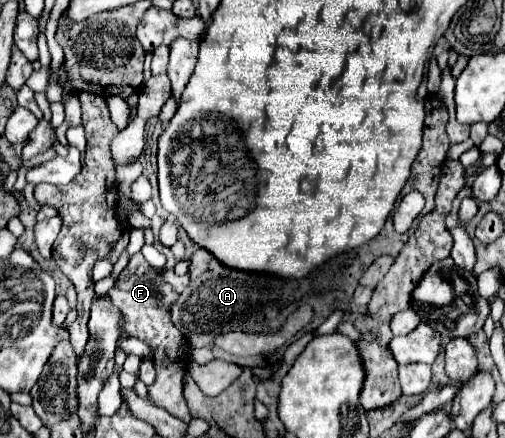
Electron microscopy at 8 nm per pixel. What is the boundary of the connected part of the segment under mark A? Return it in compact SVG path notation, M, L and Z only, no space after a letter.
M389 217L383 231L375 239L359 245L357 249L351 249L351 253L345 251L345 253L331 257L329 261L315 267L309 275L301 279L287 279L287 277L279 277L273 273L239 271L239 269L223 265L207 249L197 249L191 257L191 269L189 269L191 281L185 287L185 291L179 295L179 301L171 307L175 327L181 333L185 333L187 341L193 347L209 347L215 359L239 363L245 367L263 365L263 363L257 363L257 357L241 359L241 357L233 357L231 353L225 353L223 349L215 345L215 337L229 333L229 331L249 331L249 333L277 331L279 325L285 321L285 317L293 313L301 303L309 303L313 307L311 327L313 329L319 327L333 311L331 303L335 299L351 301L351 293L355 291L357 281L363 275L363 271L381 255L397 257L409 235L411 231L407 231L405 235L399 235L393 229L393 219Z

